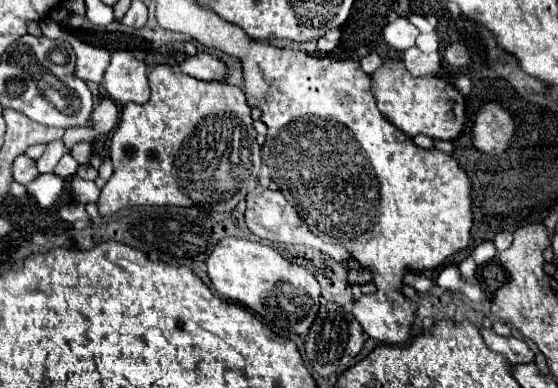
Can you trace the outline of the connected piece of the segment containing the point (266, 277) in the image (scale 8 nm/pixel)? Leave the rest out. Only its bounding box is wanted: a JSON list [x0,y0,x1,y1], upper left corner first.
[207,239,319,337]

